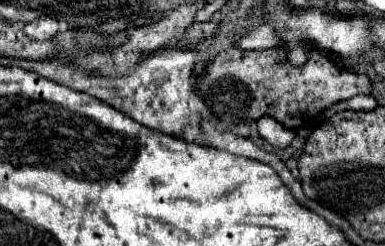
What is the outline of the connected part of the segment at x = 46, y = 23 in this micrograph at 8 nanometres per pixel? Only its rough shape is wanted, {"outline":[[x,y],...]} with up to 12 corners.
{"outline":[[40,17],[24,25],[30,39],[54,39],[58,23]]}

